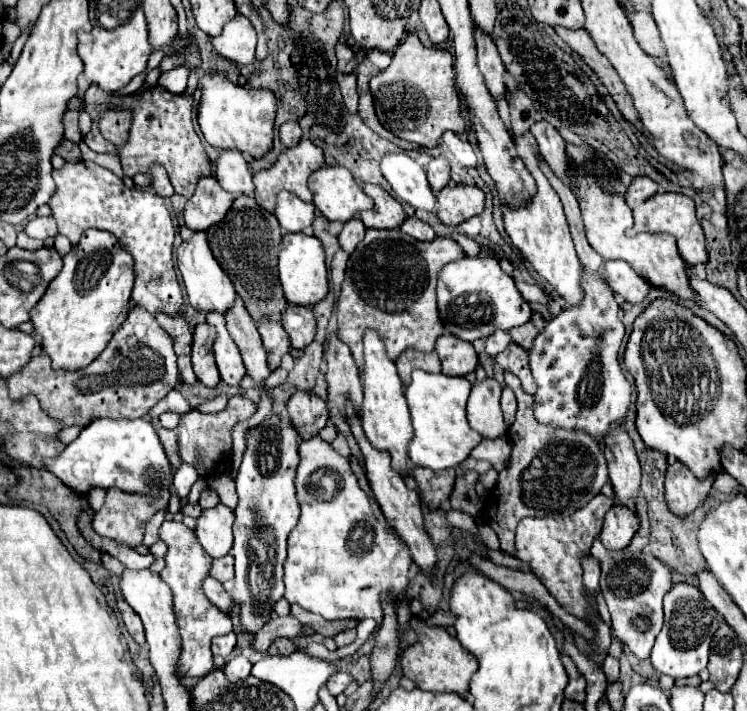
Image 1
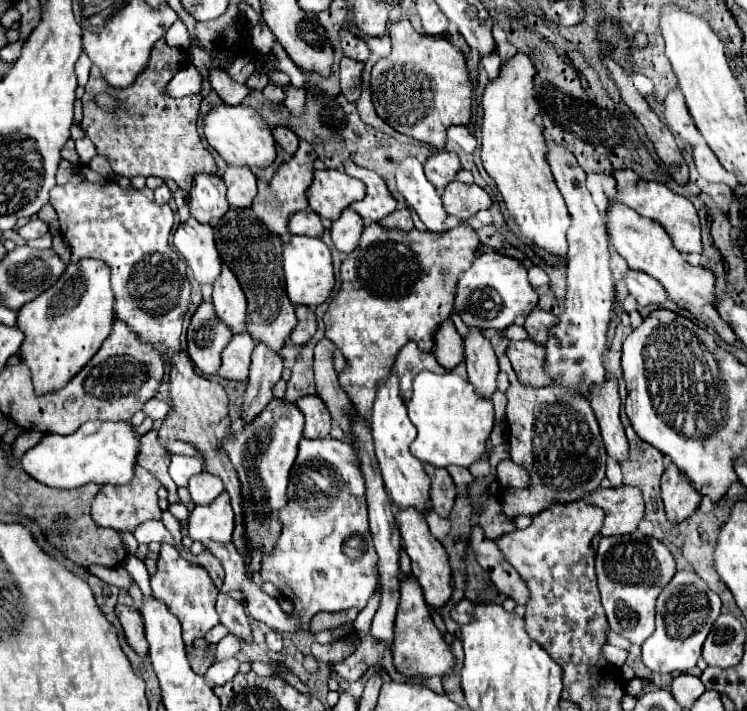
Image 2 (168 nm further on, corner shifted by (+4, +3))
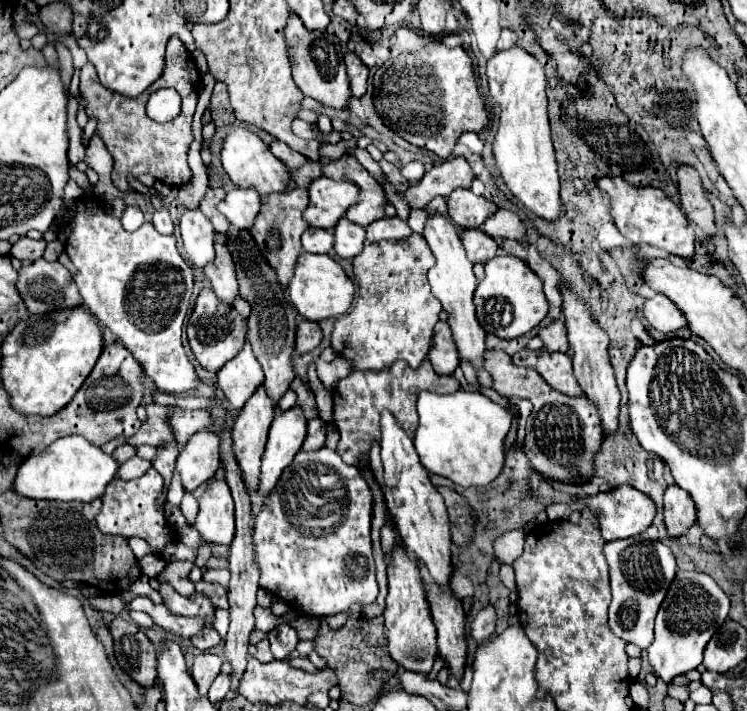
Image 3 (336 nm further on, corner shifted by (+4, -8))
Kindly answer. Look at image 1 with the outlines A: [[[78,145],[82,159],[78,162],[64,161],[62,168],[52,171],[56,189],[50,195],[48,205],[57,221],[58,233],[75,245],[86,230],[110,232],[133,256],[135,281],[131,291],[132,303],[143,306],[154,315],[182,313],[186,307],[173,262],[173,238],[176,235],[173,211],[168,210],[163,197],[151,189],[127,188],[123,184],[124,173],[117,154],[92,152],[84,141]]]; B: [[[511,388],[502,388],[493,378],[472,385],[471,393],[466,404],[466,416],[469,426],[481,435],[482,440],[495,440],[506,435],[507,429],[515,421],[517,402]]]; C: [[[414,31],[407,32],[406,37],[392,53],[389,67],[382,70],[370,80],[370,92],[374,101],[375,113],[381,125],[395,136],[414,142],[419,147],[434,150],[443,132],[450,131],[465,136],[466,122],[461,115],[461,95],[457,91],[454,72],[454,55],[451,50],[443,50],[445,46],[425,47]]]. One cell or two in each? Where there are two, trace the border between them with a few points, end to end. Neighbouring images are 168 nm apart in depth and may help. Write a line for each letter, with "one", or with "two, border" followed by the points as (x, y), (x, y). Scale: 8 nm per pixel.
A: two, border (81, 159), (99, 163), (122, 178)
B: two, border (503, 388), (501, 390), (499, 406), (503, 421), (508, 426)
C: one

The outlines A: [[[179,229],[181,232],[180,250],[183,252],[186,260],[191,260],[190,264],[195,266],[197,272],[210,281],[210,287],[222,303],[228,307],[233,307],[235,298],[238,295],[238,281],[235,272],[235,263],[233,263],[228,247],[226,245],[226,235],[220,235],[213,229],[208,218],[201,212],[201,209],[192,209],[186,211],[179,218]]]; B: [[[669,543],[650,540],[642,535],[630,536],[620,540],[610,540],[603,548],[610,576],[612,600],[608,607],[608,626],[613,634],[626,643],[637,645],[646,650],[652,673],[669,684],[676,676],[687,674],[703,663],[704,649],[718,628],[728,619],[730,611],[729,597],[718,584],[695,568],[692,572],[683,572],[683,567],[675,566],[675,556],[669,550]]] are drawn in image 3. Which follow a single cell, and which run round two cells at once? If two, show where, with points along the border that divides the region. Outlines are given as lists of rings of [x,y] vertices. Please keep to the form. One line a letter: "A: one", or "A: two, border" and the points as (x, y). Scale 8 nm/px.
A: two, border (216, 233), (213, 239), (214, 259), (202, 273)
B: two, border (680, 567), (675, 572), (658, 607), (653, 620), (652, 642), (646, 649)

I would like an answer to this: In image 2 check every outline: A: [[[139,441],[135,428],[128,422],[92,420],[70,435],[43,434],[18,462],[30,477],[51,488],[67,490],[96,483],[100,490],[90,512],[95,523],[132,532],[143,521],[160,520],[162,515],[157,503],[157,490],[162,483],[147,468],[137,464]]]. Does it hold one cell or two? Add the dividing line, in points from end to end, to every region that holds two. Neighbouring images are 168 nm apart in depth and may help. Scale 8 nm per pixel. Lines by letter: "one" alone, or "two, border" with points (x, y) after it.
A: two, border (136, 463), (131, 479), (128, 482), (119, 485), (104, 484), (100, 486)

